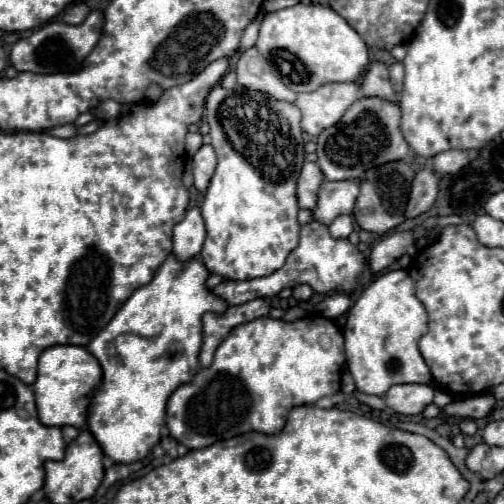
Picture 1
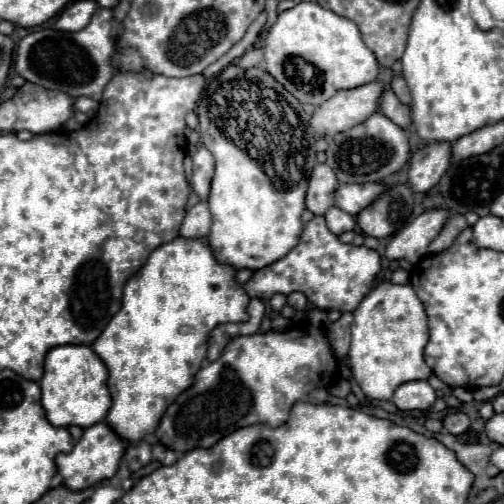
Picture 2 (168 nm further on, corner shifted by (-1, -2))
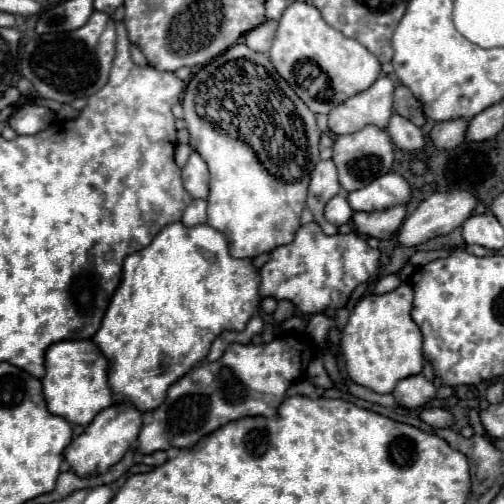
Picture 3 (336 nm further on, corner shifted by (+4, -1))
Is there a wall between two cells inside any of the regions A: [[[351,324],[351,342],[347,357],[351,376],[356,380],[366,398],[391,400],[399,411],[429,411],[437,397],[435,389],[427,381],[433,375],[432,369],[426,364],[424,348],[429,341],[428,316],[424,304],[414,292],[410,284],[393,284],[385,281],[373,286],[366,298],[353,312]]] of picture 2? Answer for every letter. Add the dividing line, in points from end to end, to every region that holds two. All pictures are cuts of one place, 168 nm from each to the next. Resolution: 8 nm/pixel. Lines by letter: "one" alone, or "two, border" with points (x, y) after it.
A: two, border (426, 380), (416, 379), (402, 382), (393, 391), (391, 399)

